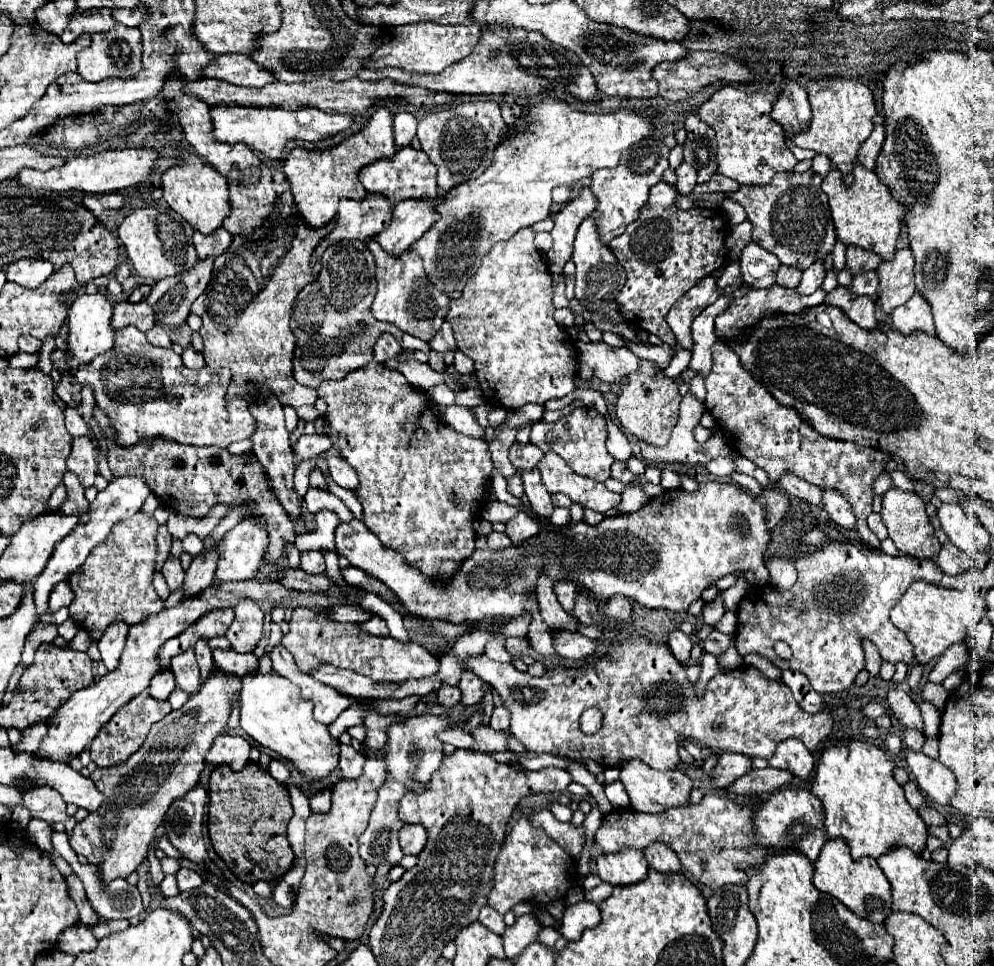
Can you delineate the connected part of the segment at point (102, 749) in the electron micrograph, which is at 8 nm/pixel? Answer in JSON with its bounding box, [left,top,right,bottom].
[90,690,172,768]

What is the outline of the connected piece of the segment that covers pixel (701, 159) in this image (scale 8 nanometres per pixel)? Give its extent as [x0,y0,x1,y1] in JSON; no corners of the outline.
[684,116,718,184]

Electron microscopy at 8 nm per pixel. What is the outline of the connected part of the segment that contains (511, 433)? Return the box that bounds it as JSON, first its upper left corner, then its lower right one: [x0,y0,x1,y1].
[490,428,518,478]

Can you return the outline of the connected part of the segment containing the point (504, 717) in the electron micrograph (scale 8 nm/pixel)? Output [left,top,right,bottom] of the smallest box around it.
[490,706,510,732]

